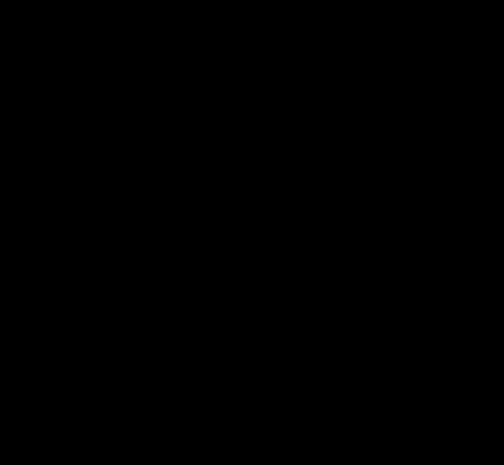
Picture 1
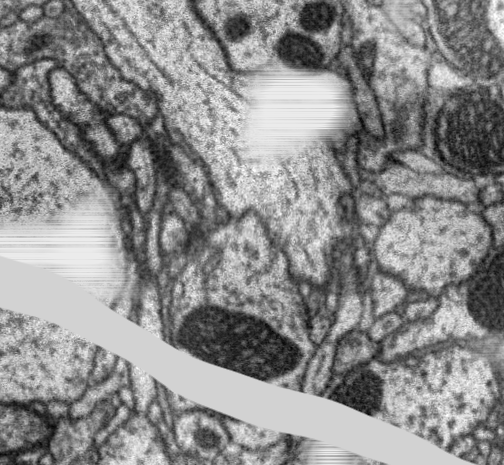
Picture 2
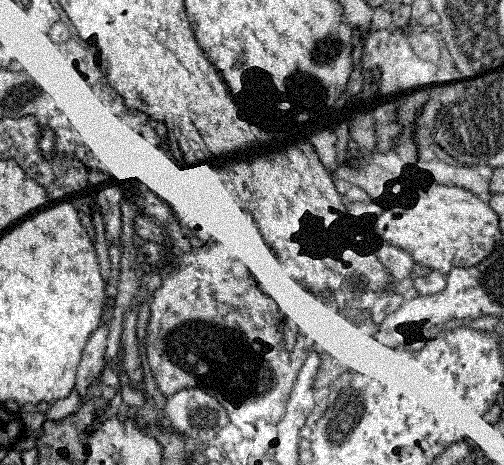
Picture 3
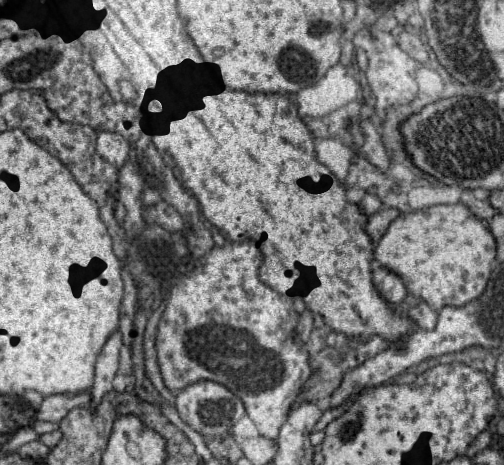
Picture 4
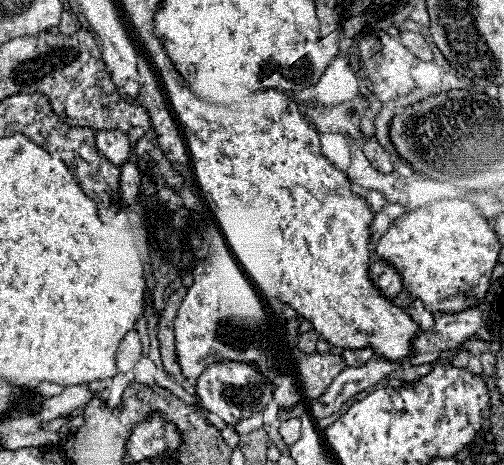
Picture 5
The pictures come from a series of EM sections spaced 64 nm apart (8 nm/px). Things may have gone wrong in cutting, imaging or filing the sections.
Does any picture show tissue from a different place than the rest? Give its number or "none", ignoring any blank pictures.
none

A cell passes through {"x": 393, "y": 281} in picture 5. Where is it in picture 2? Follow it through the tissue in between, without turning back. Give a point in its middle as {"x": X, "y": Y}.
{"x": 389, "y": 292}

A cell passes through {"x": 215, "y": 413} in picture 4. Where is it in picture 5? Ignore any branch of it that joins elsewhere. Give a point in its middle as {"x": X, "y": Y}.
{"x": 233, "y": 390}

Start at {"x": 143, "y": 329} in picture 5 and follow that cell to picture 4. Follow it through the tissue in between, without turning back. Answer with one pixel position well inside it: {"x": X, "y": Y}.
{"x": 126, "y": 364}

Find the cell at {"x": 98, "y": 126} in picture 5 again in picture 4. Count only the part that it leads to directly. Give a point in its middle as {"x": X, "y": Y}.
{"x": 61, "y": 68}

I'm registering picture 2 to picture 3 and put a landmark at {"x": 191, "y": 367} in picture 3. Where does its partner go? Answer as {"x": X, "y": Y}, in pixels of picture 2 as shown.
{"x": 209, "y": 351}

